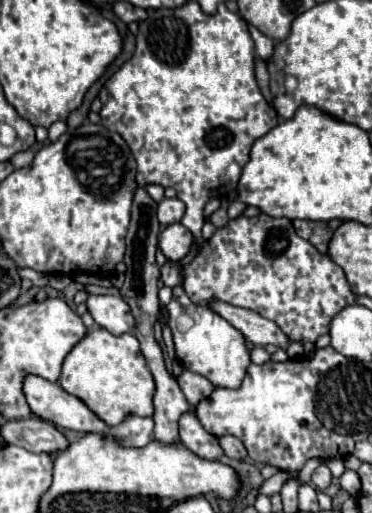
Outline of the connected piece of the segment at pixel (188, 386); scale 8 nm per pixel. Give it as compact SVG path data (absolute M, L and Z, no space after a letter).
M184 370L182 376L178 378L178 384L186 396L186 400L196 406L200 400L204 400L206 396L210 396L210 392L214 390L214 386L200 374L194 374L190 370Z

